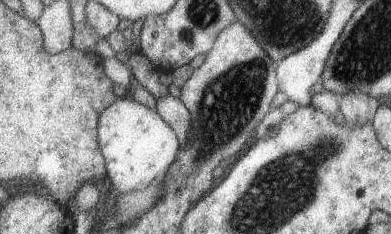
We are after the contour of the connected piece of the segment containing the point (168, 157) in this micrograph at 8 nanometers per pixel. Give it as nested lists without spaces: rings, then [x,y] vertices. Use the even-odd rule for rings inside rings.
[[[132,95],[118,99],[98,123],[98,145],[106,162],[112,186],[121,192],[145,190],[165,170],[169,171],[179,157],[180,140],[171,125]]]

